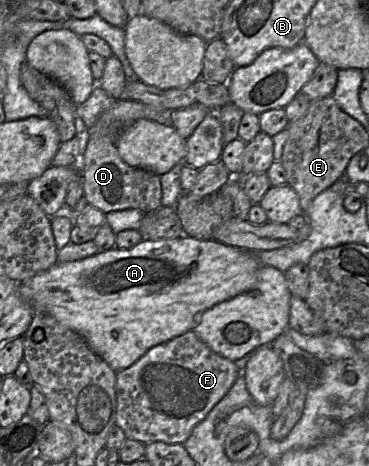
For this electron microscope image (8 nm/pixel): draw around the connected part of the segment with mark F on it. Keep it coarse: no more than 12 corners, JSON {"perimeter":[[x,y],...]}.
{"perimeter":[[188,331],[116,372],[127,439],[183,444],[242,371]]}

